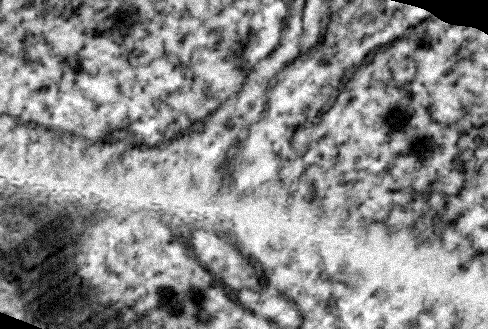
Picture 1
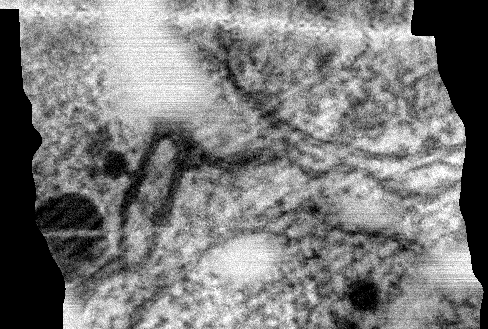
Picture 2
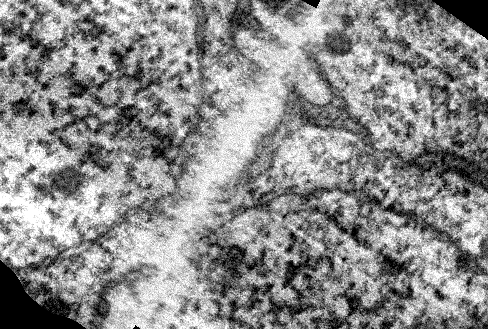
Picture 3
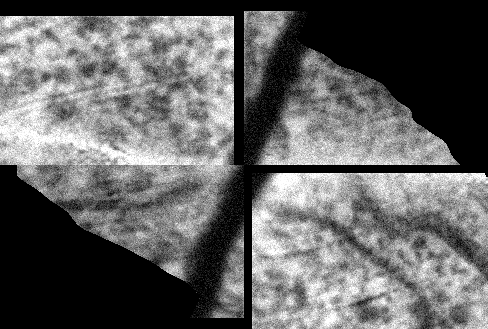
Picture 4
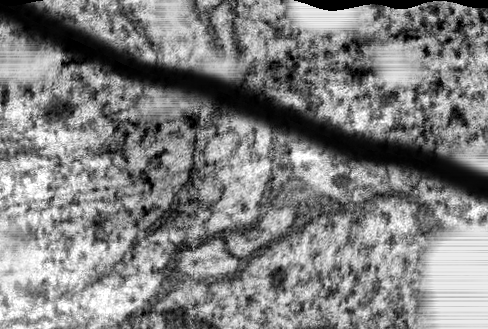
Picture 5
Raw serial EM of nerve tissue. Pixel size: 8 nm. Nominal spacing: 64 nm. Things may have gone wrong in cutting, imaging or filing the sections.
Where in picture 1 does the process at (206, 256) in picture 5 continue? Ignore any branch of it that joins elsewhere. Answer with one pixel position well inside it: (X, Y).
(267, 305)

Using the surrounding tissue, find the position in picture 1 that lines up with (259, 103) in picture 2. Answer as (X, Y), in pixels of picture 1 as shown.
(178, 132)

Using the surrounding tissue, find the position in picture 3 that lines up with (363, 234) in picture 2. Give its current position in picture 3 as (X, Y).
(116, 218)

